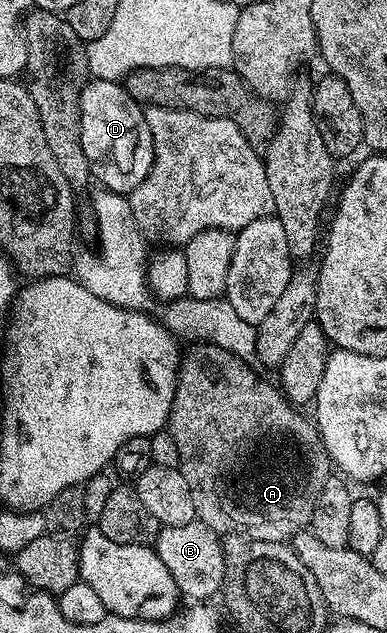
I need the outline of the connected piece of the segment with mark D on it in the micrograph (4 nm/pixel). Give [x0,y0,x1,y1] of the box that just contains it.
[80,79,153,197]

